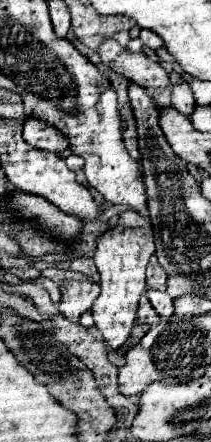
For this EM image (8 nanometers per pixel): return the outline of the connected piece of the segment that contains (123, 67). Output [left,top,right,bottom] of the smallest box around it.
[99,40,169,90]

